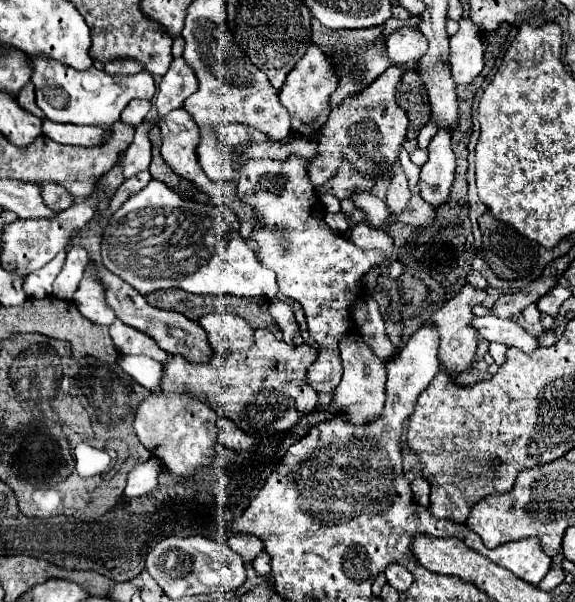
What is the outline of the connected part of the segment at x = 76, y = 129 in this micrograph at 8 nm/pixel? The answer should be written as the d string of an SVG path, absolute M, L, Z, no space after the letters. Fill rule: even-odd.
M44 121L42 131L56 139L58 143L68 145L82 145L82 147L98 147L104 143L106 131L102 127L82 127L82 125L60 125L54 121Z

